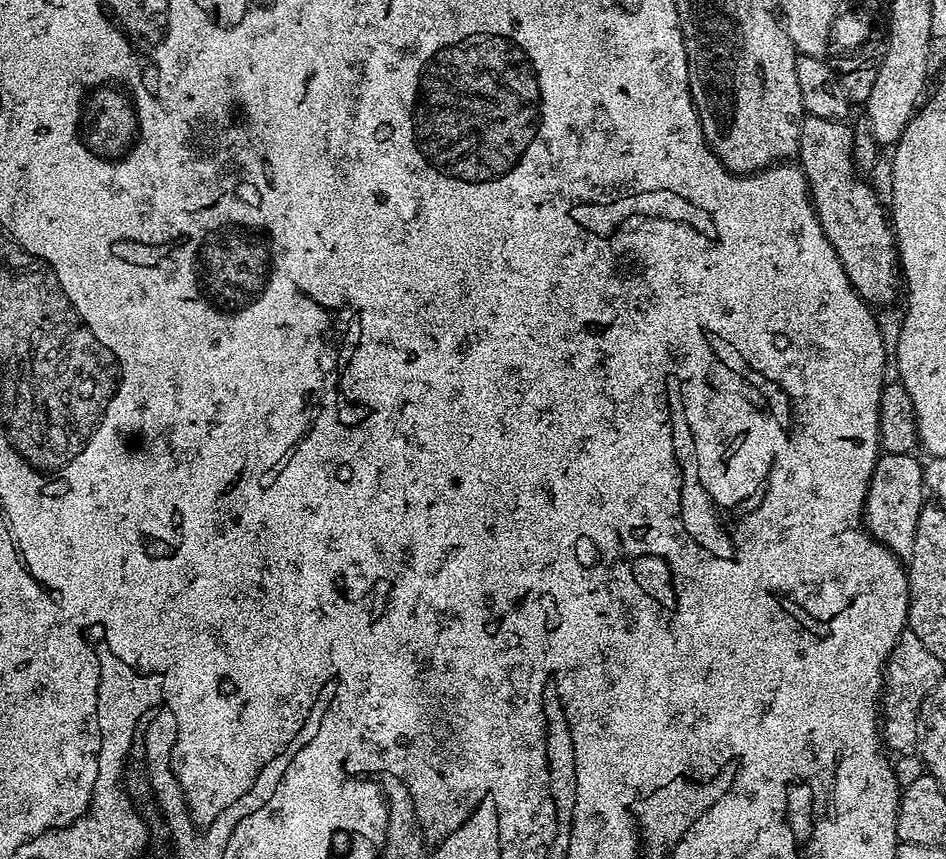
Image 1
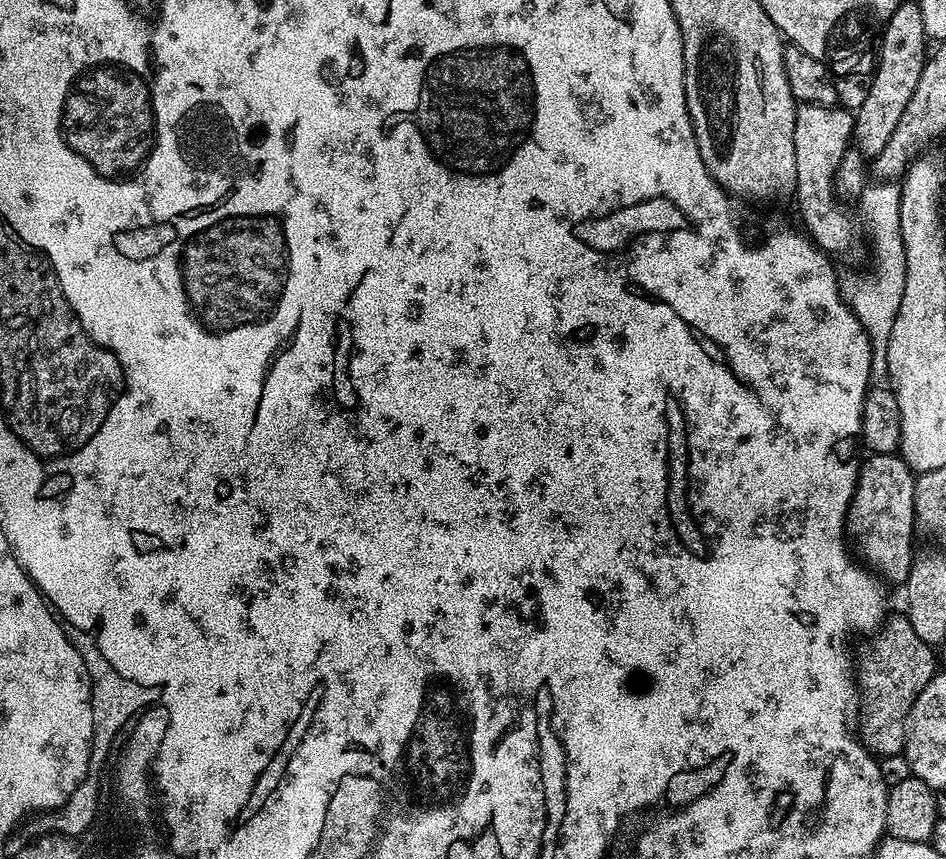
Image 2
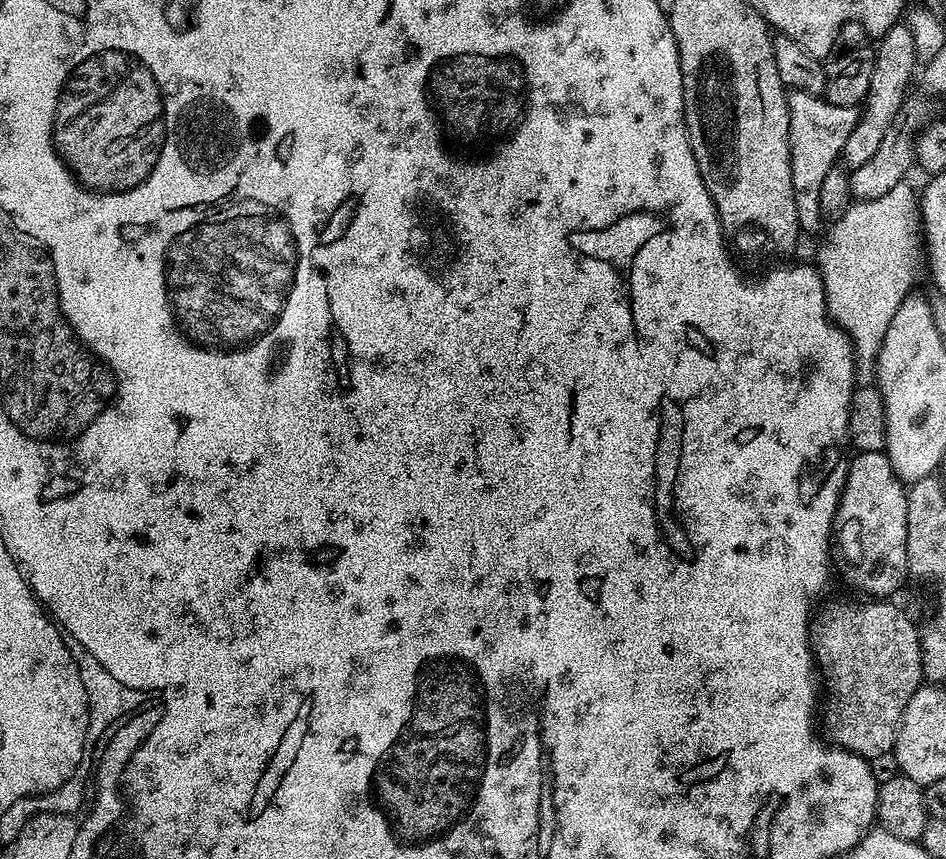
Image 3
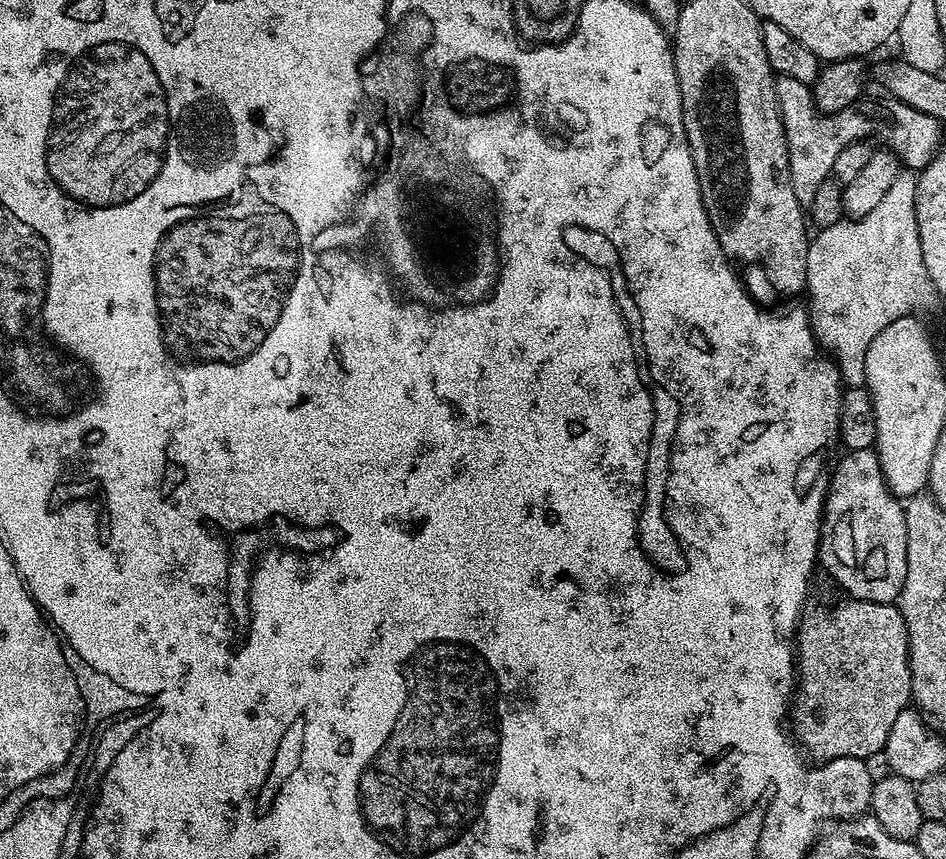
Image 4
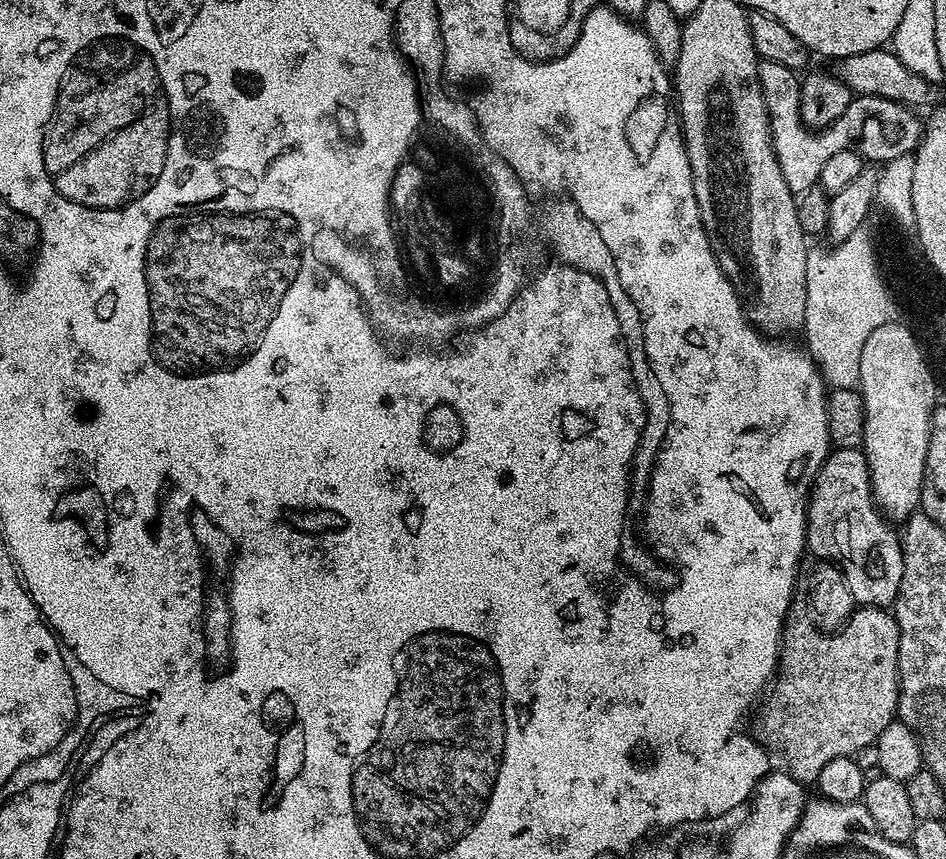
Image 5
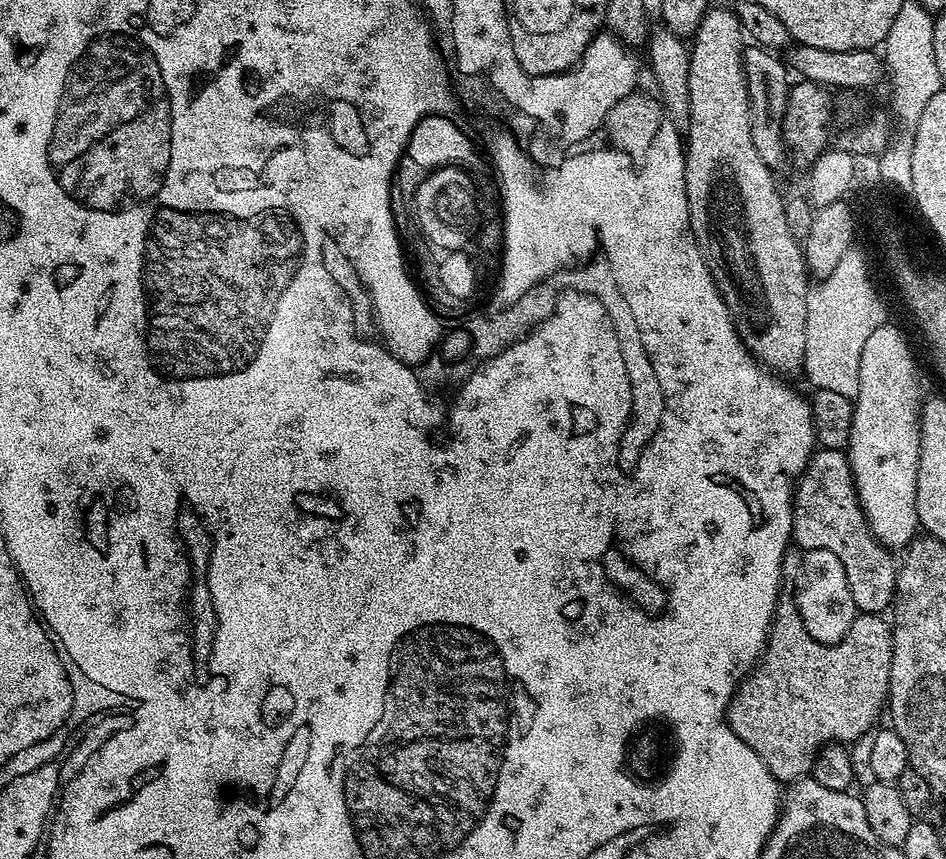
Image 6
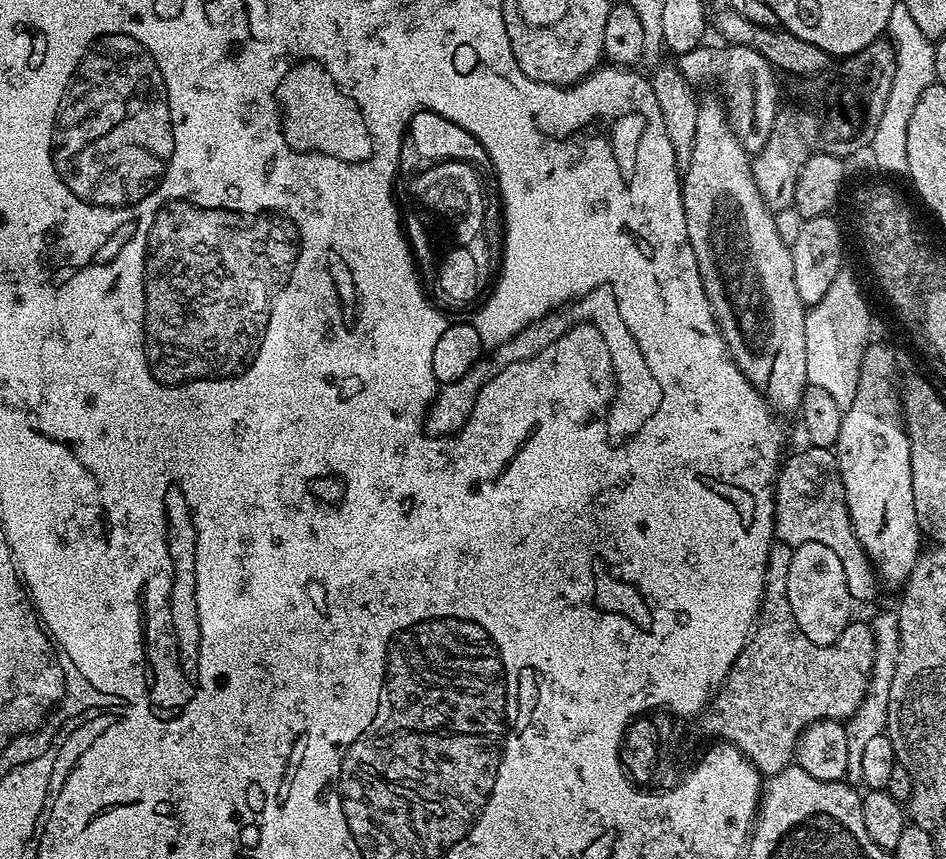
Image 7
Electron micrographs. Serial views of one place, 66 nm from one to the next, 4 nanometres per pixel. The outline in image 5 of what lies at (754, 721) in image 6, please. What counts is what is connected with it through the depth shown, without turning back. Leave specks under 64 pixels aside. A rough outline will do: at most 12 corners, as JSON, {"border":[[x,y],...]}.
{"border":[[793,606],[754,735],[812,786],[897,719],[898,622]]}

